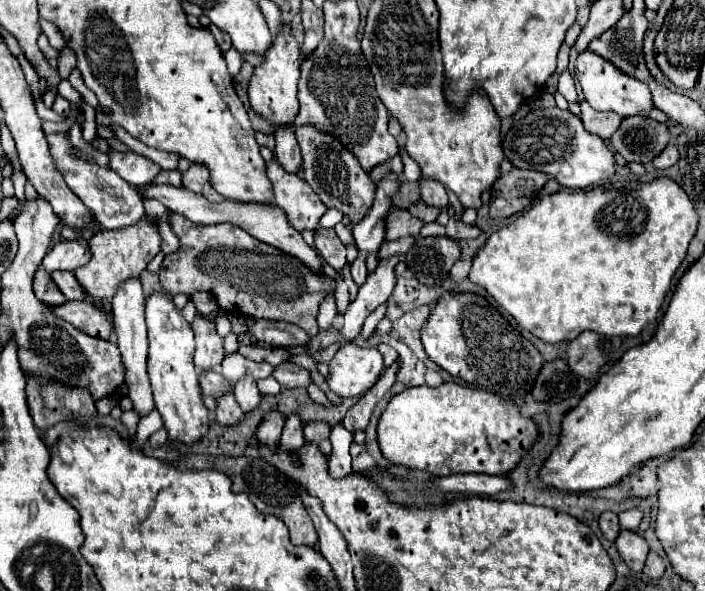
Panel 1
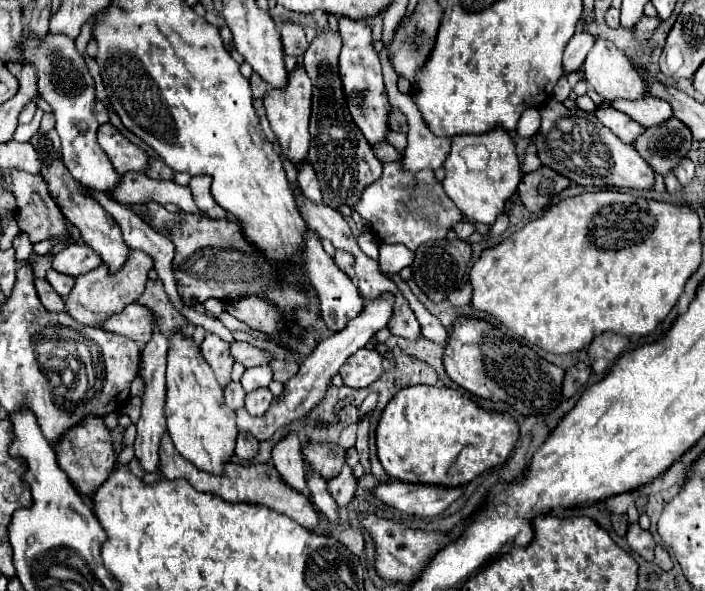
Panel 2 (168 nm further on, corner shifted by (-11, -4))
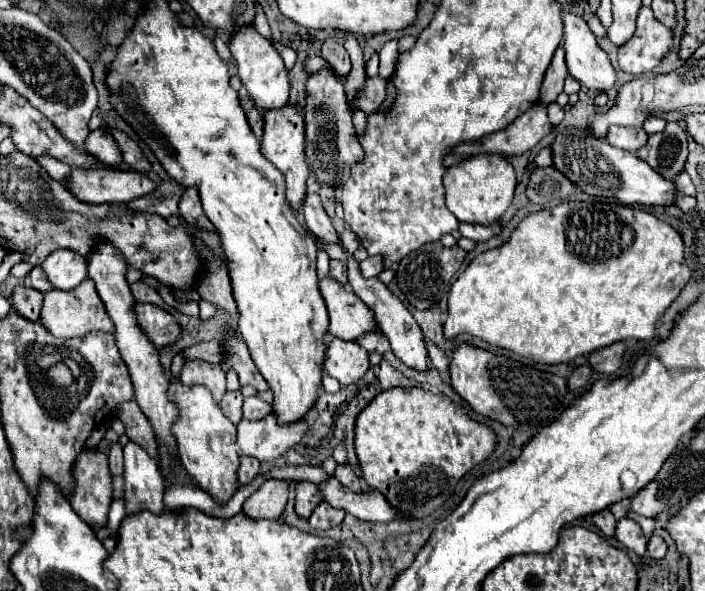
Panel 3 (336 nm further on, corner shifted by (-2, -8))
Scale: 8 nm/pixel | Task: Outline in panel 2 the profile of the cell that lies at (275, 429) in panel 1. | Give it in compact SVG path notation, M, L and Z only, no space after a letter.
M296 434L286 436L282 442L278 442L274 446L272 462L288 486L292 486L298 492L302 492L306 488L306 470L304 470L302 446L300 446L300 440Z

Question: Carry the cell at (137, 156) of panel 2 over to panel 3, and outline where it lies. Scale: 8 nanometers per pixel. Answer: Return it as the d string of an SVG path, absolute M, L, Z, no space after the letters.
M101 126L97 130L93 130L89 136L87 136L87 146L85 150L97 158L101 164L113 168L113 166L119 166L121 164L121 152L117 148L117 142L115 138Z

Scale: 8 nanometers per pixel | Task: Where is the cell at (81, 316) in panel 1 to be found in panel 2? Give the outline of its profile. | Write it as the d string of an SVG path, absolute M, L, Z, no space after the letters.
M128 304L124 312L108 318L102 328L110 330L114 334L122 334L126 338L132 338L138 344L146 344L148 338L152 338L152 328L156 326L156 316L148 306L142 304Z

